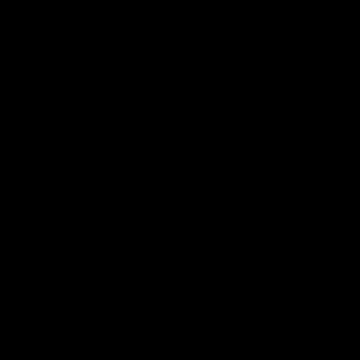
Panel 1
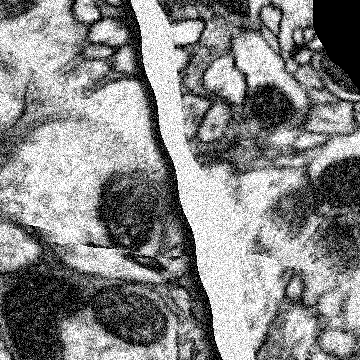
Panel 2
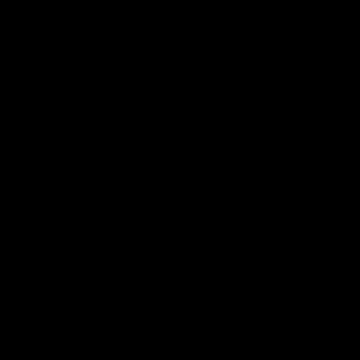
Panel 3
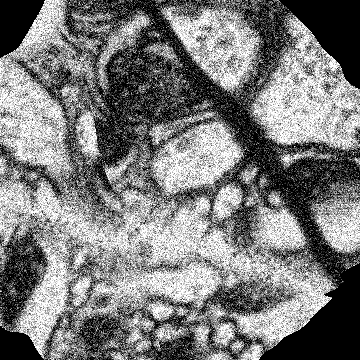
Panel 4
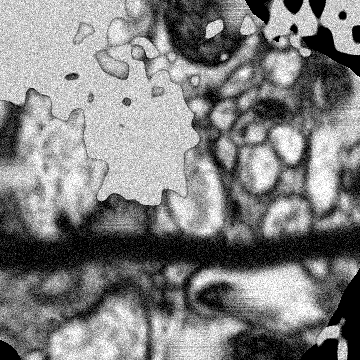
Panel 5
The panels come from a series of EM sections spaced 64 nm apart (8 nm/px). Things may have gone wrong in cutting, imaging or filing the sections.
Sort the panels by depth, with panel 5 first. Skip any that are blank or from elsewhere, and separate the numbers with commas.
5, 4, 2

